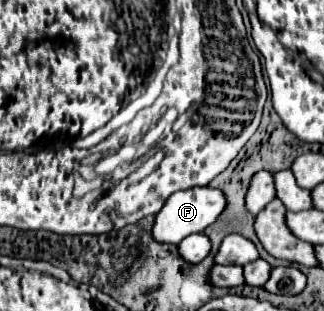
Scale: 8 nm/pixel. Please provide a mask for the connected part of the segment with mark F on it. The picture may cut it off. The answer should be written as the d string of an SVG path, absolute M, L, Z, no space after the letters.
M209 186L175 192L175 194L171 194L171 198L167 198L167 202L159 210L159 214L155 214L155 222L153 222L153 230L151 230L153 240L161 242L161 244L179 244L189 234L199 234L209 224L213 224L215 218L223 212L225 204L227 202L225 202L223 192L209 188Z

